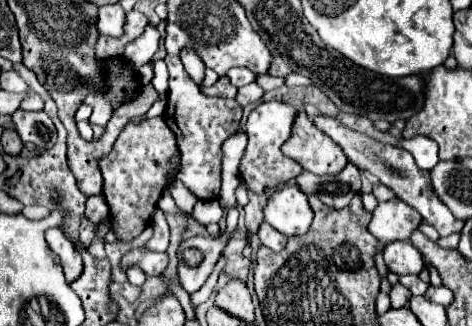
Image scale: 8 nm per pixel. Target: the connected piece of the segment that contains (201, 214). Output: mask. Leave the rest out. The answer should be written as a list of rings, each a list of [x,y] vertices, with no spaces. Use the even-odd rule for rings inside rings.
[[[197,200],[195,210],[193,210],[193,216],[195,216],[195,220],[201,226],[207,226],[211,222],[219,222],[221,216],[223,216],[221,206],[219,206],[219,200]]]

